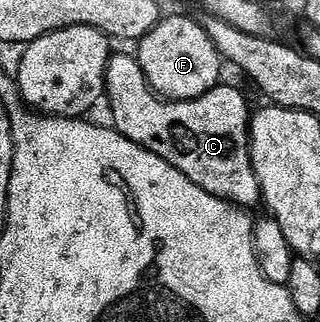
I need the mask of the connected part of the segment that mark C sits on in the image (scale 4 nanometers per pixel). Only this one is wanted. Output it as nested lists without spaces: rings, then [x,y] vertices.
[[[126,53],[111,56],[110,66],[106,69],[106,92],[105,96],[110,97],[110,113],[114,116],[112,121],[113,128],[122,133],[128,139],[132,139],[132,143],[136,143],[140,147],[144,147],[148,151],[152,151],[156,155],[160,155],[160,159],[164,159],[168,163],[172,163],[172,167],[176,167],[176,171],[180,171],[184,175],[188,175],[188,179],[192,179],[192,183],[196,183],[196,187],[200,187],[204,191],[208,191],[208,195],[216,195],[222,201],[229,201],[231,205],[239,207],[251,207],[250,205],[259,204],[262,201],[262,188],[258,182],[258,176],[254,170],[253,163],[250,162],[250,119],[252,116],[252,108],[246,102],[246,97],[234,85],[226,85],[227,83],[219,83],[214,89],[210,89],[202,97],[197,97],[191,101],[168,101],[160,99],[158,94],[154,92],[154,88],[148,83],[148,79],[144,75],[144,71],[140,67],[137,56]]]

